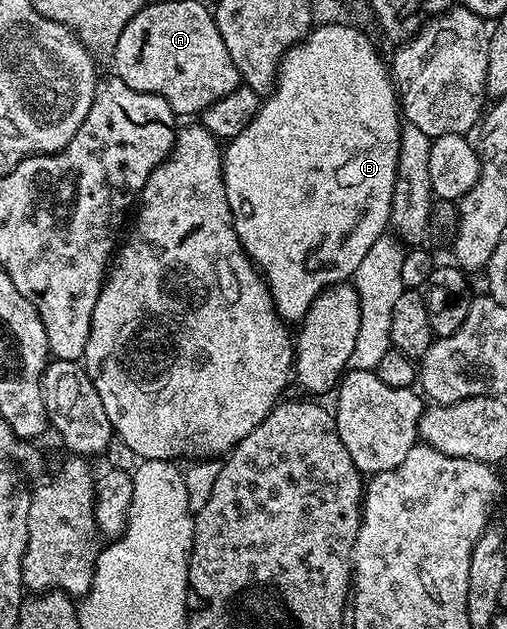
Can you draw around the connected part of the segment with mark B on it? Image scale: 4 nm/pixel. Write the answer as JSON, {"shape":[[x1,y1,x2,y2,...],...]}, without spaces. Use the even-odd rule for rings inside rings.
{"shape":[[349,22,333,23,333,24,317,24,310,31,309,35,301,41,300,44,294,44,289,49,289,53,281,60,281,69,277,71,277,82,273,86,273,91,268,93,261,101,261,107,257,109,255,118,239,133,234,140,228,141,223,148,223,159,221,169,223,170,223,182,225,183,225,197,229,203,229,213,233,215,233,229,239,238,239,242,243,246,243,250,248,254,250,261,265,277,265,283,269,286,269,293,273,295,273,305,277,307,277,313,280,314,282,320,286,322,300,322,305,319,309,308,313,304,314,298,321,292,326,292,332,284,346,283,354,274,355,270,359,270,359,262,363,262,367,250,371,250,371,246,375,246,375,238,386,235,389,228,389,215,391,214,391,202,393,201,393,191,395,190,395,182,397,181,397,167,399,166,399,154,401,153,401,125,403,123,403,113,399,107,399,93,394,85,390,69,381,61,381,56,377,53,377,48,360,32,357,28,352,28],[369,204,369,233,367,236,349,236,357,228,357,223,361,220,361,211]]}

